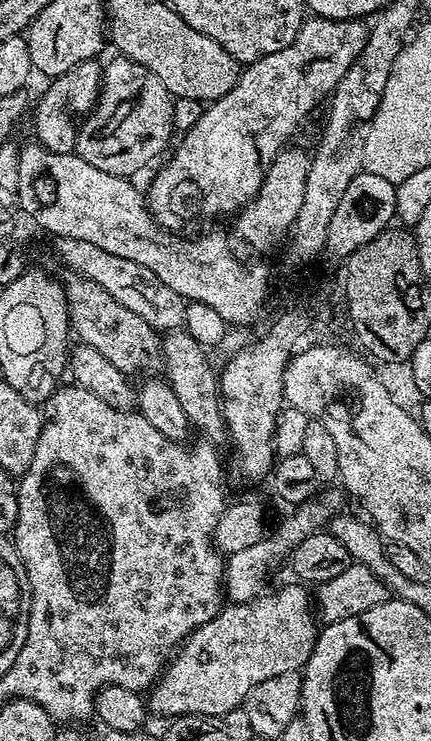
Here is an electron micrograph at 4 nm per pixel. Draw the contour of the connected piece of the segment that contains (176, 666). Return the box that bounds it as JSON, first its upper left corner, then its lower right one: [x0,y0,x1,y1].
[146,582,318,718]

